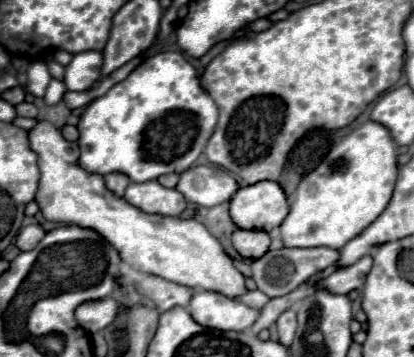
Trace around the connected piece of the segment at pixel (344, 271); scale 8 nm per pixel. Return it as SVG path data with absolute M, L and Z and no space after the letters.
M363 256L351 266L341 266L337 272L327 276L321 282L321 286L329 288L329 292L335 292L335 294L349 294L351 290L357 290L363 286L365 276L371 270L371 264L373 264L371 256Z

